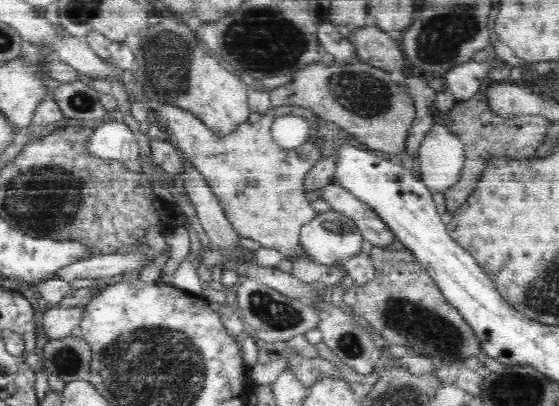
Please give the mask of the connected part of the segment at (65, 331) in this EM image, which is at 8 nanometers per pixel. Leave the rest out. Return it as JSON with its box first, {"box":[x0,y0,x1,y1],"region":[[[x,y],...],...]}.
{"box":[43,305,83,340],"region":[[[52,305],[51,309],[44,309],[43,328],[49,340],[66,338],[78,329],[83,309],[80,307],[64,308]]]}

